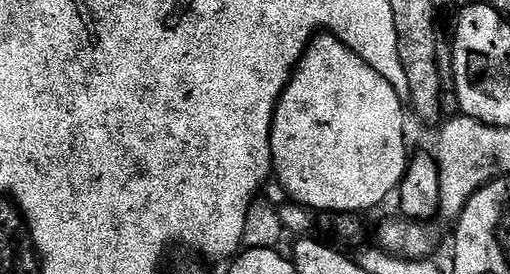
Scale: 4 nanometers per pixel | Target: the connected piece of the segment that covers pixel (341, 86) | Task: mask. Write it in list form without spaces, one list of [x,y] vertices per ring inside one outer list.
[[[331,31],[321,32],[312,38],[304,57],[296,67],[296,72],[292,74],[291,81],[280,96],[280,102],[276,104],[276,114],[272,120],[272,164],[274,166],[275,180],[280,180],[280,185],[289,193],[291,200],[297,205],[307,207],[309,210],[346,211],[347,213],[363,214],[364,209],[372,209],[375,205],[380,205],[388,196],[395,194],[400,187],[400,180],[404,178],[404,173],[408,169],[410,152],[408,153],[408,141],[404,138],[404,105],[401,94],[396,92],[391,83],[374,67],[370,67],[359,55],[350,47],[346,47],[338,40]]]

